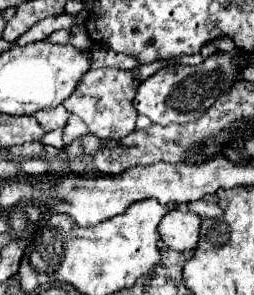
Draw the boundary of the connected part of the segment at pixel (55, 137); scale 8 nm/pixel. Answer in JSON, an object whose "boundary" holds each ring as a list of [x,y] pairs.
{"boundary":[[[62,128],[56,129],[54,131],[46,133],[42,137],[42,140],[40,140],[40,143],[44,146],[50,145],[59,150],[62,150],[63,148],[62,135],[63,129]]]}

